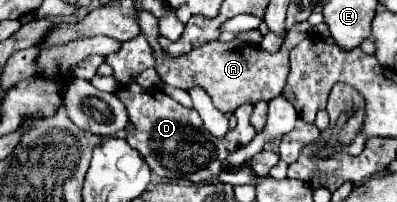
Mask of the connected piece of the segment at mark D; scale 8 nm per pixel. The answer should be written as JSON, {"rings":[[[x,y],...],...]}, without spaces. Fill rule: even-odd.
{"rings":[[[130,84],[120,88],[116,94],[128,108],[128,118],[134,124],[134,132],[126,134],[130,146],[134,146],[152,172],[162,178],[186,178],[190,182],[206,182],[220,174],[222,162],[232,154],[238,146],[246,146],[254,136],[254,128],[250,124],[252,104],[242,104],[236,110],[238,126],[230,130],[224,138],[214,138],[202,124],[200,114],[194,108],[184,108],[170,96],[166,96],[160,88],[142,88],[138,84]]]}

